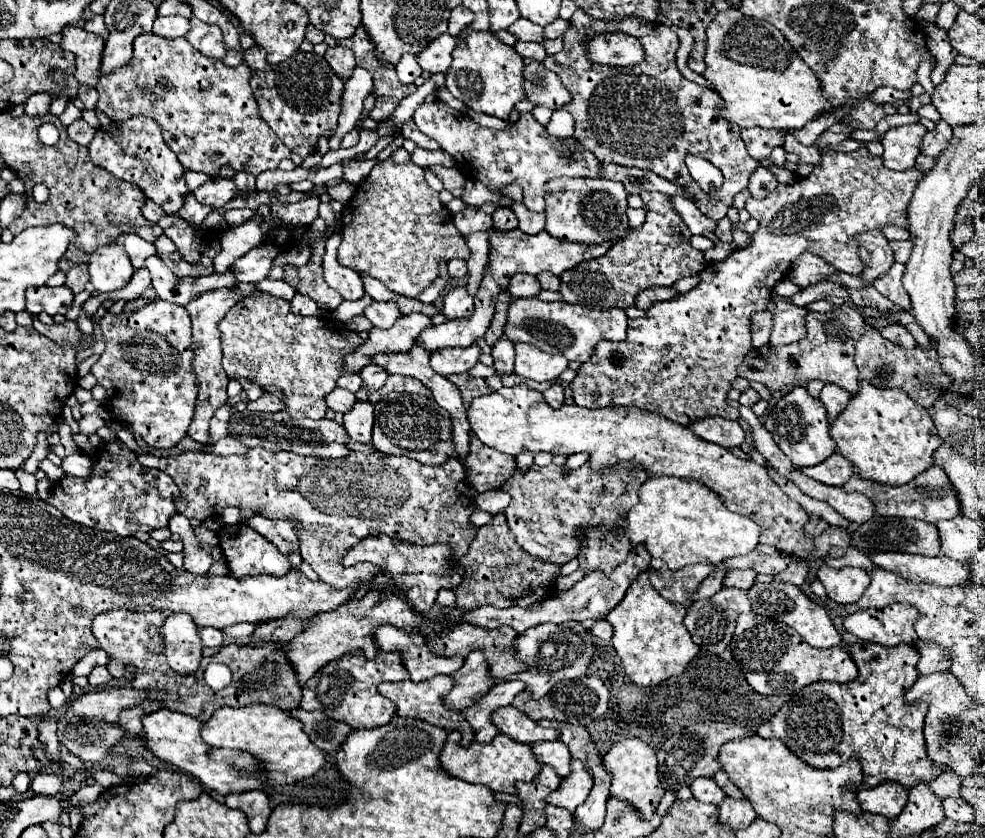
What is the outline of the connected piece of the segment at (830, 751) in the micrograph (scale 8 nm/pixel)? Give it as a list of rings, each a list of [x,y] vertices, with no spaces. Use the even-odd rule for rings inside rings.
[[[876,643],[868,645],[852,645],[850,655],[854,657],[858,665],[858,677],[850,683],[812,683],[800,693],[796,693],[782,709],[772,717],[772,721],[766,721],[756,731],[764,739],[780,739],[788,749],[806,765],[812,765],[814,769],[834,769],[848,759],[856,757],[862,765],[862,783],[856,787],[860,789],[872,789],[884,781],[900,783],[902,787],[910,789],[918,783],[930,783],[936,779],[944,767],[936,765],[926,755],[924,745],[924,717],[926,717],[926,705],[908,705],[904,701],[906,691],[914,685],[918,679],[916,663],[918,663],[918,651],[912,645],[896,645],[896,647],[884,647]]]

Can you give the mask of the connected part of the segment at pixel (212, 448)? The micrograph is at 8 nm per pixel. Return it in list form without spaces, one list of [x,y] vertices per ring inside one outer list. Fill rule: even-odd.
[[[224,437],[224,439],[216,441],[214,445],[208,445],[206,453],[214,453],[214,455],[240,455],[240,453],[246,453],[246,449],[242,447],[240,441],[234,441],[232,437]]]

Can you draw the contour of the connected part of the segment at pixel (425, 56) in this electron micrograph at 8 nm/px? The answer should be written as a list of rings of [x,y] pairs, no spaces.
[[[448,33],[440,35],[436,41],[432,41],[418,57],[418,63],[428,73],[446,73],[448,65],[452,61],[452,49],[456,47],[456,39]]]

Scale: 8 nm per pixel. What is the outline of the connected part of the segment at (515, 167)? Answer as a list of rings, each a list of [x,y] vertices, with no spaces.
[[[430,101],[422,103],[414,111],[412,119],[422,133],[438,141],[440,147],[454,157],[466,177],[484,183],[496,195],[500,195],[498,187],[506,183],[518,183],[524,189],[524,205],[530,211],[544,211],[544,183],[554,177],[602,177],[600,161],[588,153],[588,149],[574,141],[574,137],[568,141],[548,137],[532,113],[522,113],[508,129],[488,129],[442,101]]]

